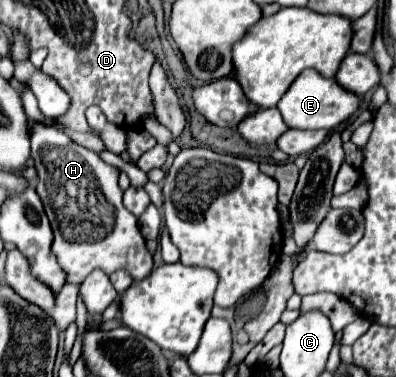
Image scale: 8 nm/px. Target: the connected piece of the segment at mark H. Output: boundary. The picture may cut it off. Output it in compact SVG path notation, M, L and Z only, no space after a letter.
M32 124L32 128L32 158L36 160L38 170L36 192L44 204L46 216L50 218L50 226L54 232L52 254L56 256L60 268L66 274L66 284L82 284L84 278L94 270L102 270L108 276L116 270L126 270L134 278L148 276L148 272L152 270L152 256L146 250L138 220L122 204L122 190L118 188L118 170L106 164L94 150L74 144L66 134L54 128L42 124Z

